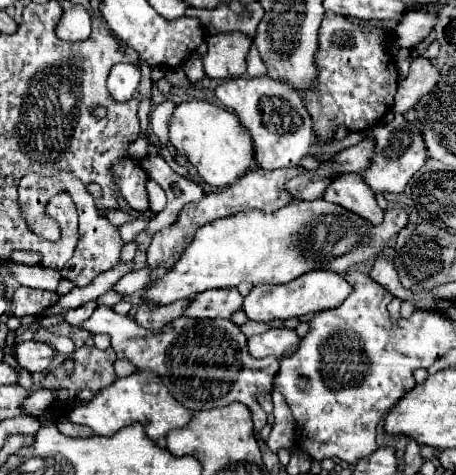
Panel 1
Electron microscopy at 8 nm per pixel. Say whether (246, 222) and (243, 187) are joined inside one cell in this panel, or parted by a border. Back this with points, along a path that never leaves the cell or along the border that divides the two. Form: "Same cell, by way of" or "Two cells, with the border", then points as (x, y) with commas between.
Two cells, with the border (177, 262), (182, 257), (182, 252), (191, 244), (195, 231), (198, 231), (204, 224), (253, 209), (272, 213), (291, 204), (294, 200)

